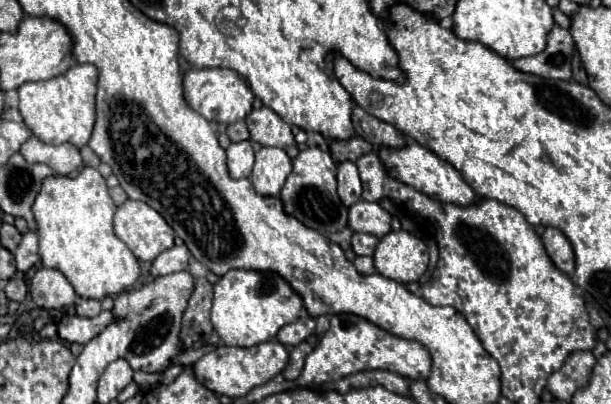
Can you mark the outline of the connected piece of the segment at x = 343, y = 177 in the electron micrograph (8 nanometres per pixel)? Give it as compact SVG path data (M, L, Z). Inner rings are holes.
M344 161L338 167L338 195L346 207L362 199L362 183L358 177L358 169L350 161Z

